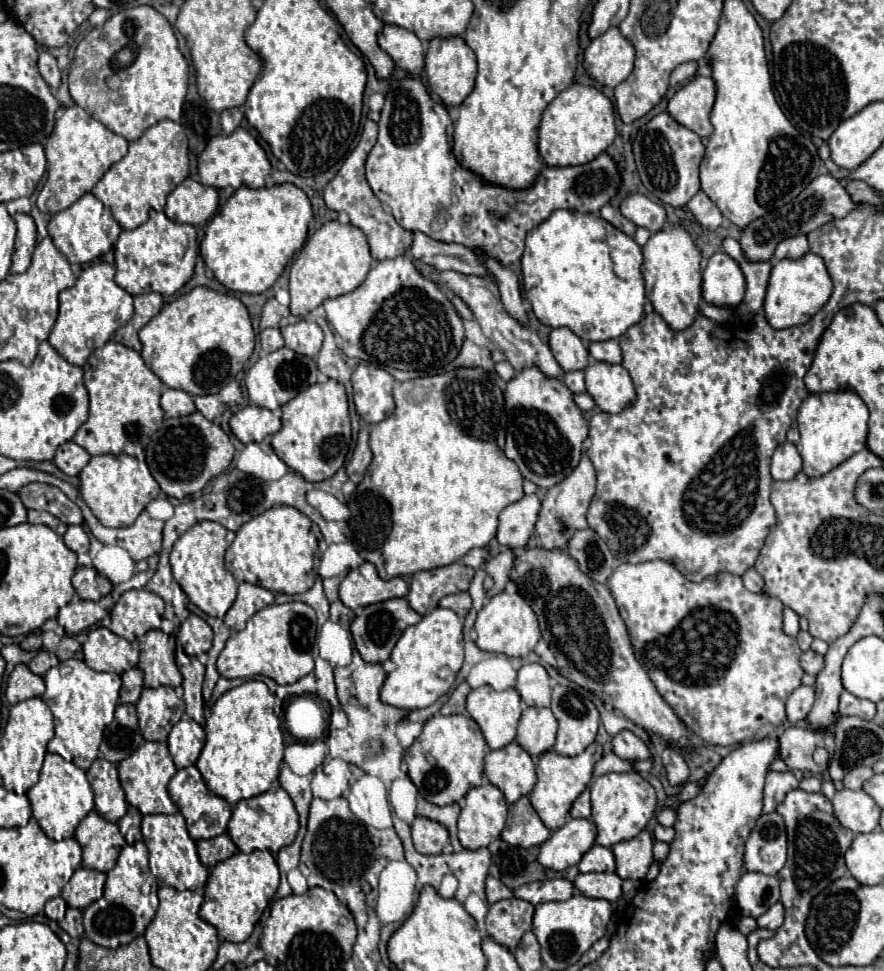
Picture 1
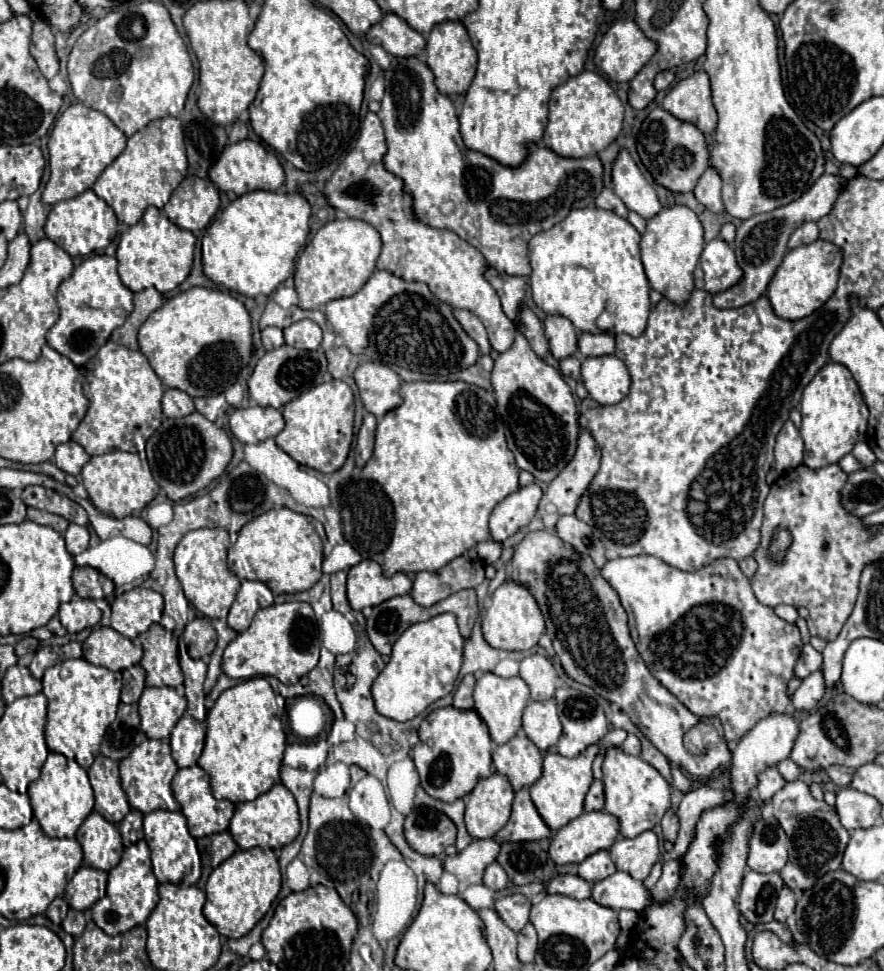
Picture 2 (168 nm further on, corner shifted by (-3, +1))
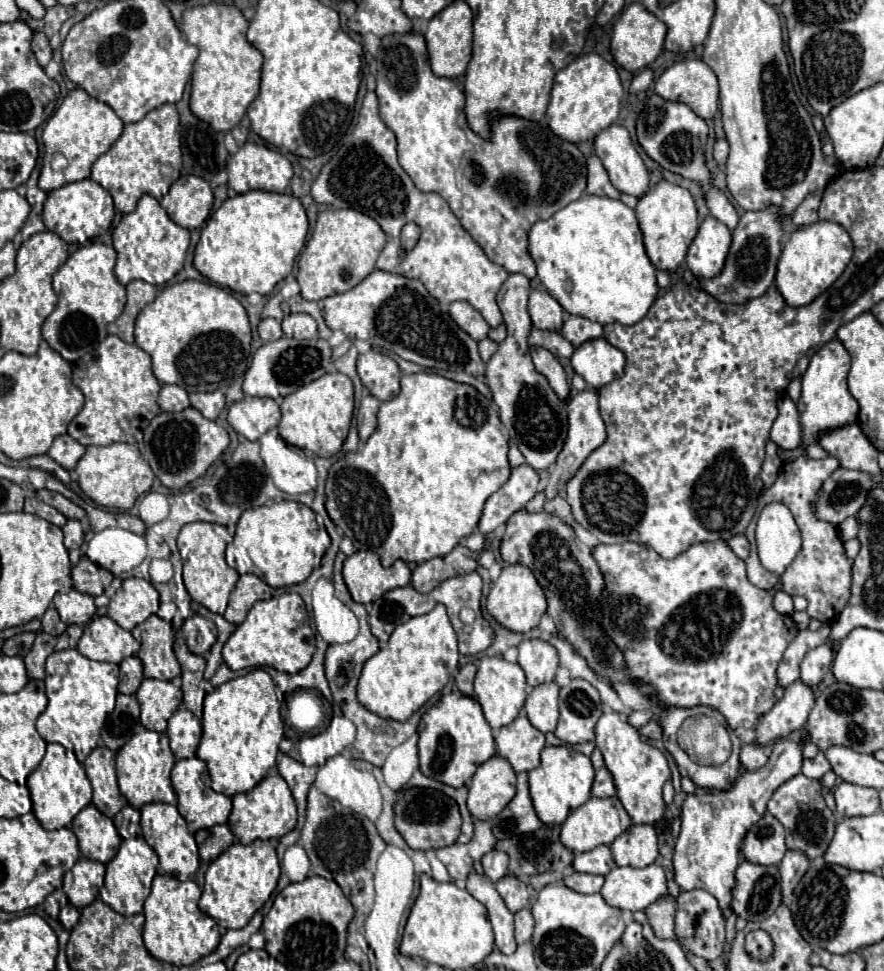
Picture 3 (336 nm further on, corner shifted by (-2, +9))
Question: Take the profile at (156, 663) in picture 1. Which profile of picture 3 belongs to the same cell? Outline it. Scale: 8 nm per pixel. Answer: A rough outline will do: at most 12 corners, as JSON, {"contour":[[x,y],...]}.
{"contour":[[153,614],[131,633],[147,678],[181,676],[172,624]]}

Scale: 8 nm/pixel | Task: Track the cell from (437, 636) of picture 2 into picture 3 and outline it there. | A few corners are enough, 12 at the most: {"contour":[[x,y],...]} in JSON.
{"contour":[[445,606],[397,626],[357,700],[407,720],[457,670]]}

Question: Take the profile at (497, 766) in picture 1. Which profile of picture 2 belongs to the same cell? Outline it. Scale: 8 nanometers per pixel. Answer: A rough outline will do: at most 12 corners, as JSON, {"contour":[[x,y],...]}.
{"contour":[[524,732],[492,752],[514,790],[542,776],[542,754]]}

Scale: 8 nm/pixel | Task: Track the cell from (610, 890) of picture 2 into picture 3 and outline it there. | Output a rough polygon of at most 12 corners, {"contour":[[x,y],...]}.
{"contour":[[617,866],[601,896],[621,910],[645,910],[667,892],[661,866]]}

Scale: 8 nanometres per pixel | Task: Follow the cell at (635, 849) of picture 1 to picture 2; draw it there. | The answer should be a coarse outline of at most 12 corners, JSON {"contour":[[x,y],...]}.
{"contour":[[652,830],[610,848],[618,870],[644,880],[660,854]]}

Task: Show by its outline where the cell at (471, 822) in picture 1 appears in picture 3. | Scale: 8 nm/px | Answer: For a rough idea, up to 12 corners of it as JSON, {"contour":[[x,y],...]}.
{"contour":[[493,756],[471,778],[467,808],[491,820],[515,796],[511,764]]}

